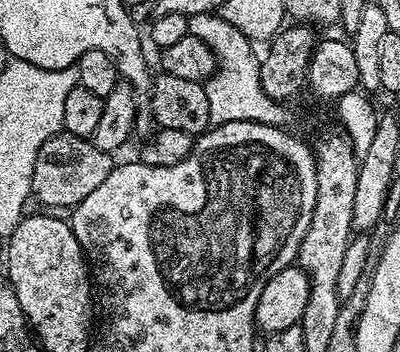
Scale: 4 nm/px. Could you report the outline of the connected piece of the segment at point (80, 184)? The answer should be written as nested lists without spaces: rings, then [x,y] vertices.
[[[59,133],[53,135],[40,149],[36,157],[36,169],[32,169],[32,195],[42,202],[43,208],[52,205],[64,205],[73,209],[77,203],[84,201],[104,182],[104,177],[116,166],[111,152],[96,149],[90,139],[81,139],[75,135]]]

